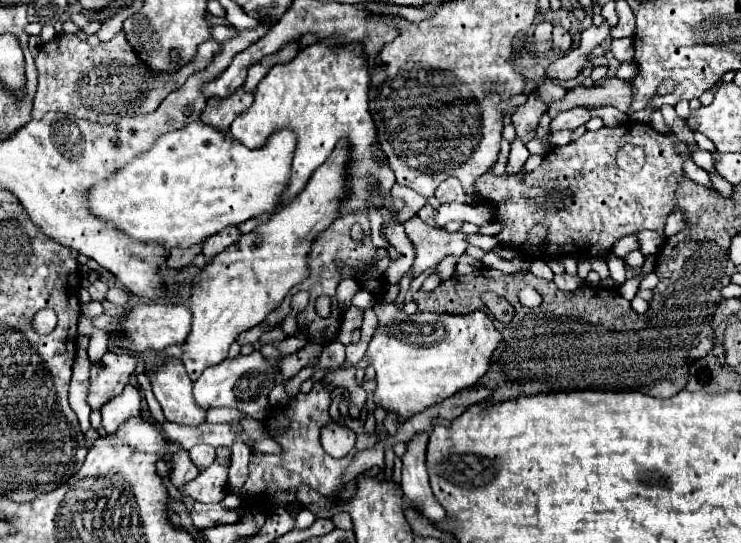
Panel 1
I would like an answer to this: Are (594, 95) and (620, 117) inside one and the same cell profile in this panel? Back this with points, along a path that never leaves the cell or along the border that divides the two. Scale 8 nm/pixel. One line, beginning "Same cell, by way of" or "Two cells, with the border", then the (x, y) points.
Two cells, with the border (586, 107), (615, 106), (621, 112), (627, 113), (630, 122)

